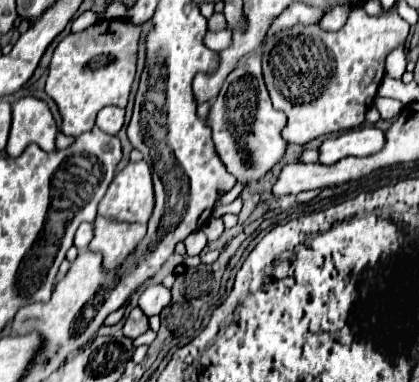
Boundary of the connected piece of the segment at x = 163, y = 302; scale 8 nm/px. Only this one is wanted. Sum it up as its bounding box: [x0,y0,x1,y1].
[138,284,172,316]

